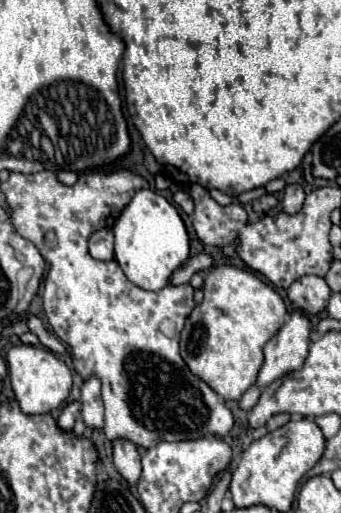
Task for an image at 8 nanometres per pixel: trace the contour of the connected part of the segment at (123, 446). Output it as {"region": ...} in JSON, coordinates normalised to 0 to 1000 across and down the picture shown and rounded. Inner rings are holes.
{"region":[[[337,856],[331,860],[331,903],[343,918],[372,934],[372,942],[396,945],[413,922],[413,891],[390,860],[378,856]]]}

